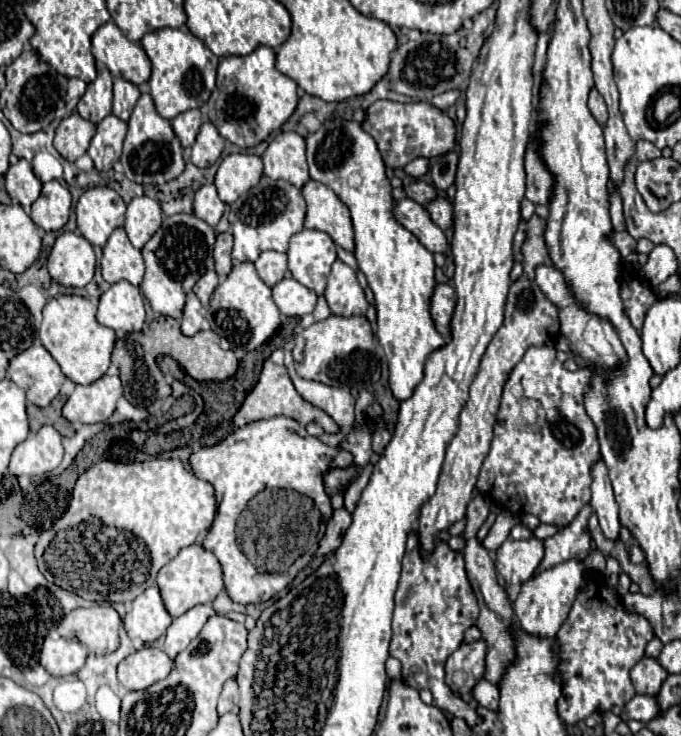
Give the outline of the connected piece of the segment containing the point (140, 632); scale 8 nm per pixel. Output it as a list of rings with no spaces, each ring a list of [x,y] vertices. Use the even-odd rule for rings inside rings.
[[[151,586],[133,600],[125,616],[125,630],[129,638],[139,638],[145,644],[151,644],[165,636],[171,620],[173,618],[165,610],[159,588]]]

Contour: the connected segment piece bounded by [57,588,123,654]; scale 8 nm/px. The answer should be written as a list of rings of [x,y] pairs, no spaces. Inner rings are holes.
[[[62,588],[61,592],[65,592],[65,594],[61,596],[59,602],[62,606],[63,615],[67,616],[57,626],[59,634],[67,636],[67,638],[81,640],[95,654],[115,652],[119,648],[119,628],[123,624],[119,614],[109,604],[97,603],[97,606],[84,608],[94,603]],[[77,598],[81,600],[81,606],[77,606],[77,610],[75,610]],[[69,612],[71,614],[68,614]]]

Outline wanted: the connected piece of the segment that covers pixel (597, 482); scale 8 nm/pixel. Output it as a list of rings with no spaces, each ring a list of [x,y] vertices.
[[[599,460],[593,466],[591,474],[593,474],[593,484],[591,484],[591,502],[589,504],[593,506],[595,514],[599,516],[599,524],[601,524],[605,538],[619,540],[619,530],[621,530],[619,512],[617,512],[613,488],[611,488],[603,460]]]

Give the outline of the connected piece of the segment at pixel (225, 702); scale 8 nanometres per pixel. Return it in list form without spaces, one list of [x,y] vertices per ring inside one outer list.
[[[227,680],[219,698],[219,716],[223,716],[225,712],[231,712],[231,708],[239,702],[239,690],[237,690],[237,682],[235,680]]]

